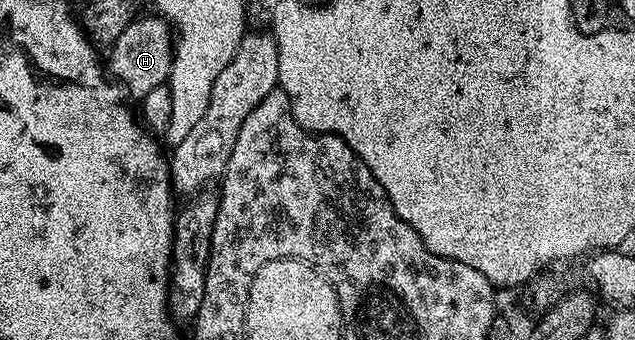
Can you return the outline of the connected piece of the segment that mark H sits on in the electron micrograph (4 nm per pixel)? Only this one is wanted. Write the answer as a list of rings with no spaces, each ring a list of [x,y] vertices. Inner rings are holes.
[[[139,16],[130,21],[128,27],[124,27],[124,31],[120,31],[120,35],[108,49],[108,53],[110,53],[109,76],[119,86],[126,85],[127,91],[135,99],[146,97],[148,91],[152,91],[152,87],[167,84],[170,80],[170,68],[174,62],[175,38],[172,36],[172,26],[165,17],[153,16]]]

